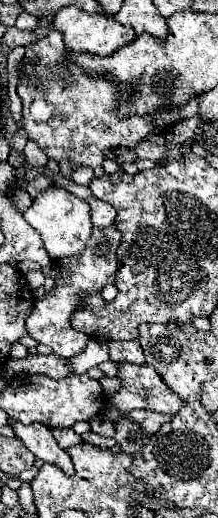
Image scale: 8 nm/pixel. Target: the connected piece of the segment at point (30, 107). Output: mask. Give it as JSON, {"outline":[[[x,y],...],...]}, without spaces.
{"outline":[[[51,30],[47,38],[27,46],[25,50],[25,58],[35,64],[39,74],[39,86],[27,80],[21,80],[17,86],[17,94],[23,102],[23,130],[29,140],[33,140],[51,160],[59,164],[65,178],[71,178],[71,172],[79,166],[101,166],[107,148],[137,146],[153,132],[151,122],[163,114],[155,112],[151,116],[119,118],[115,110],[115,98],[123,96],[119,86],[101,76],[87,76],[79,72],[69,60],[69,52],[59,30]]]}

